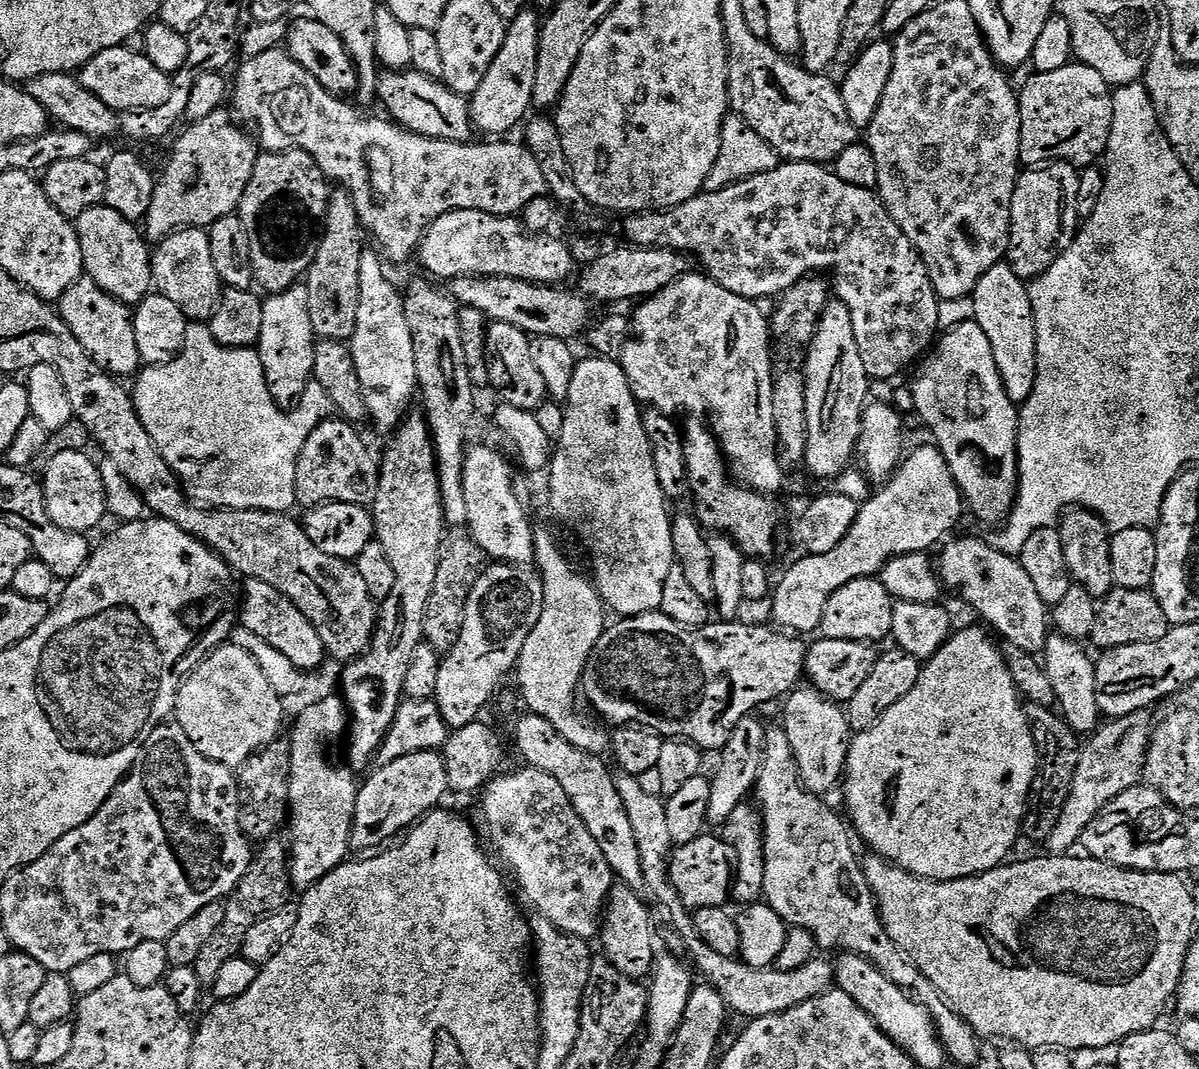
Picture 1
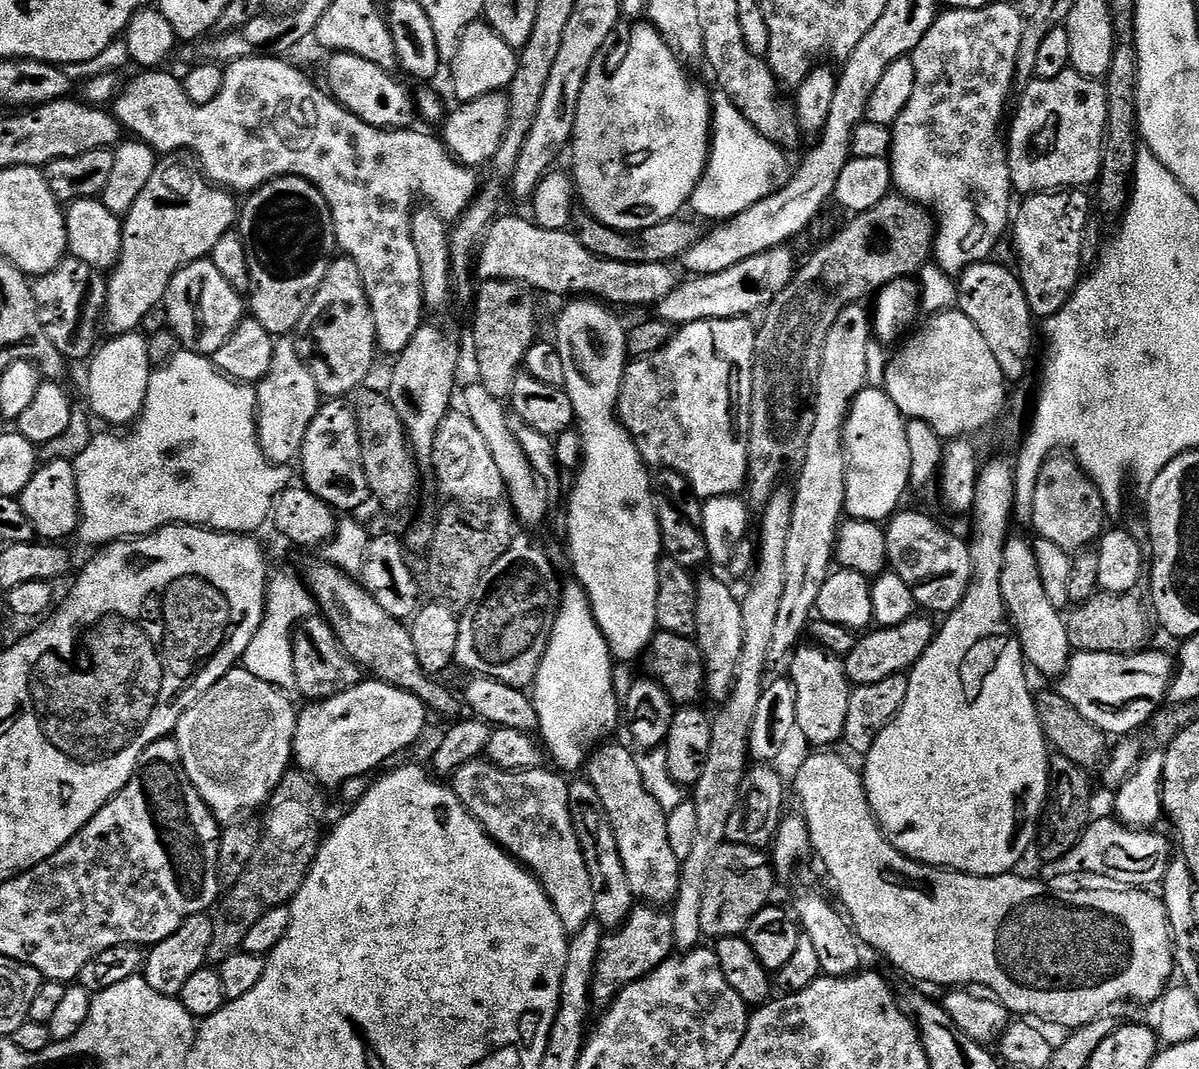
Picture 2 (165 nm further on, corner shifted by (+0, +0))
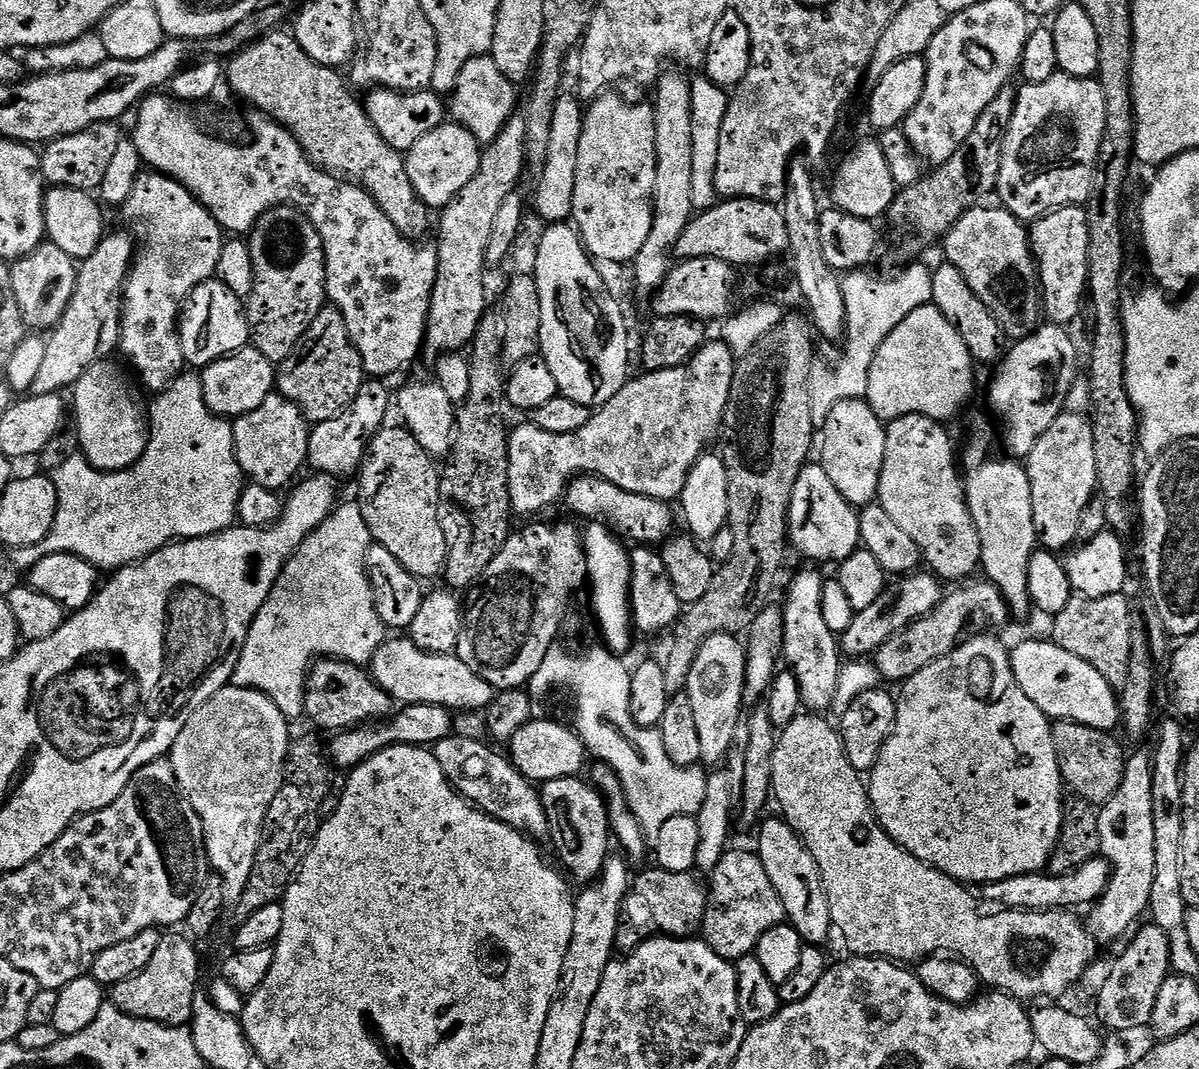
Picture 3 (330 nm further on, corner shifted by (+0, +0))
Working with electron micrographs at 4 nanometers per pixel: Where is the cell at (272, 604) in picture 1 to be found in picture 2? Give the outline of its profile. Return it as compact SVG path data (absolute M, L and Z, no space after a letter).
M316 614L297 624L296 631L292 634L292 665L294 666L294 682L296 683L295 691L301 692L305 696L303 699L308 702L325 700L334 694L342 694L346 690L358 686L362 679L362 670L348 657L332 627Z

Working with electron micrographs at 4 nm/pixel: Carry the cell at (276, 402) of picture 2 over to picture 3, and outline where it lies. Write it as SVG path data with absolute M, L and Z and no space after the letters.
M270 395L262 406L258 406L258 410L235 417L232 433L238 466L249 481L269 486L284 484L300 467L305 467L309 431L310 425L297 404L282 395Z

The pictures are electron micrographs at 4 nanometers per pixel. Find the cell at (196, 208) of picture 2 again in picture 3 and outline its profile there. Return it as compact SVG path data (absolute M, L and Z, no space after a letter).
M124 232L105 235L100 245L90 254L87 260L79 265L76 278L76 289L70 298L70 306L66 314L58 322L58 326L51 329L46 340L46 358L42 358L42 366L38 370L38 378L30 389L31 395L41 396L51 392L63 393L63 388L71 389L78 378L89 366L95 364L101 357L111 357L117 351L120 342L120 317L122 315L122 293L124 281L128 279L128 269L134 263L134 240Z

